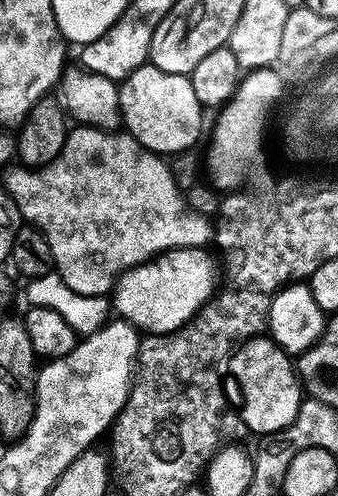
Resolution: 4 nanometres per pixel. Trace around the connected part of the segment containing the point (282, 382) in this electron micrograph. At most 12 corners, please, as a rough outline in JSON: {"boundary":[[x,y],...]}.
{"boundary":[[269,336],[235,347],[239,418],[283,430],[305,397],[296,363]]}

